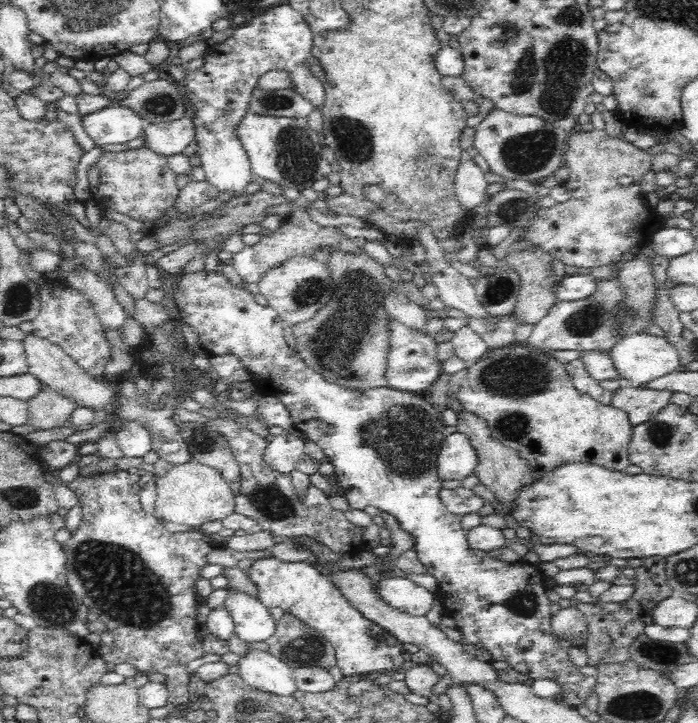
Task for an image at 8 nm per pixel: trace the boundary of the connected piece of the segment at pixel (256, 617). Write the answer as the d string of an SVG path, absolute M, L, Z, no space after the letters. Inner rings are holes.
M231 593L225 600L235 622L234 635L244 643L264 645L275 631L276 619L269 614L260 599Z

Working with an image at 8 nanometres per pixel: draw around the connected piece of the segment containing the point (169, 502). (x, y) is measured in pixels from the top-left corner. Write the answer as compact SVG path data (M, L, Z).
M197 461L170 468L170 472L157 481L156 496L149 504L160 518L174 524L188 524L190 528L224 520L236 513L236 496L229 482L217 469Z

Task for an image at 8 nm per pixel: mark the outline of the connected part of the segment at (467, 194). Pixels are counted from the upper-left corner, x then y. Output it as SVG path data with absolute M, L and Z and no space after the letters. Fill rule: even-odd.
M472 157L462 158L455 176L455 194L466 208L476 207L488 194L486 193L486 174L478 167Z

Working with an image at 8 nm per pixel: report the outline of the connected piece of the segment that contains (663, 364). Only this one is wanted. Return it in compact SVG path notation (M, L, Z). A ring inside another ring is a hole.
M641 332L620 339L609 352L609 357L616 369L616 378L623 385L634 388L648 388L656 379L662 378L678 368L678 351L666 337L659 337Z

